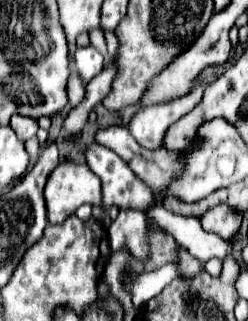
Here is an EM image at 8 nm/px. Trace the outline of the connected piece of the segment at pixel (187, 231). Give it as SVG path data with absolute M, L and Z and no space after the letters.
M162 205L152 207L152 211L148 211L148 215L160 227L168 229L170 235L176 239L176 243L202 263L206 263L212 257L224 259L224 255L228 251L232 251L230 243L224 241L220 235L204 231L200 225L200 219L196 219L196 217L184 217L184 215L170 213Z

